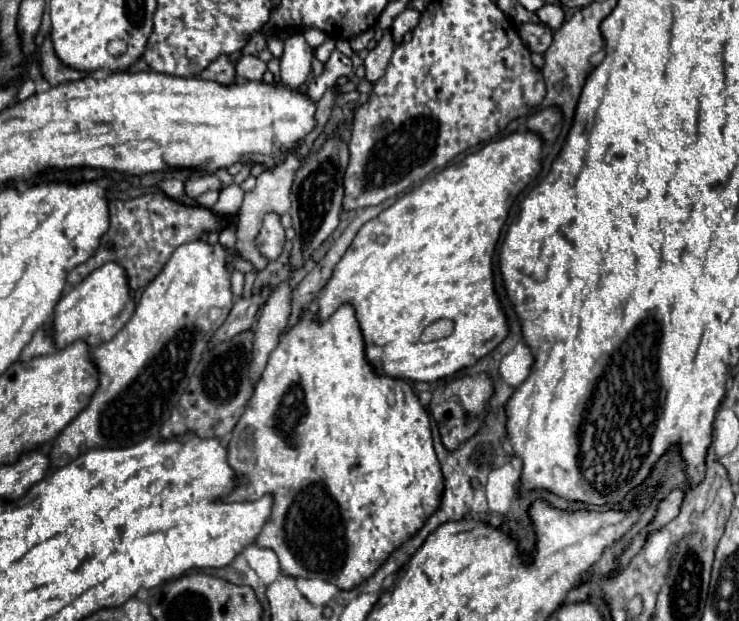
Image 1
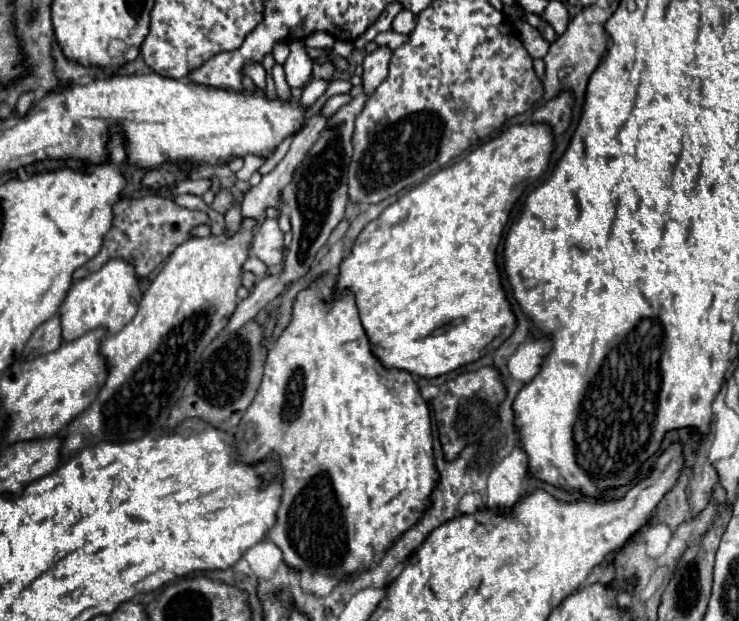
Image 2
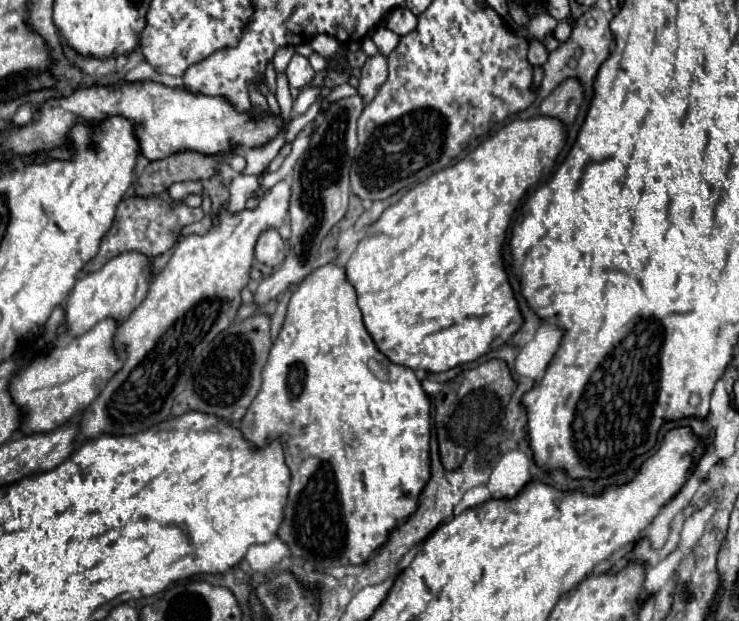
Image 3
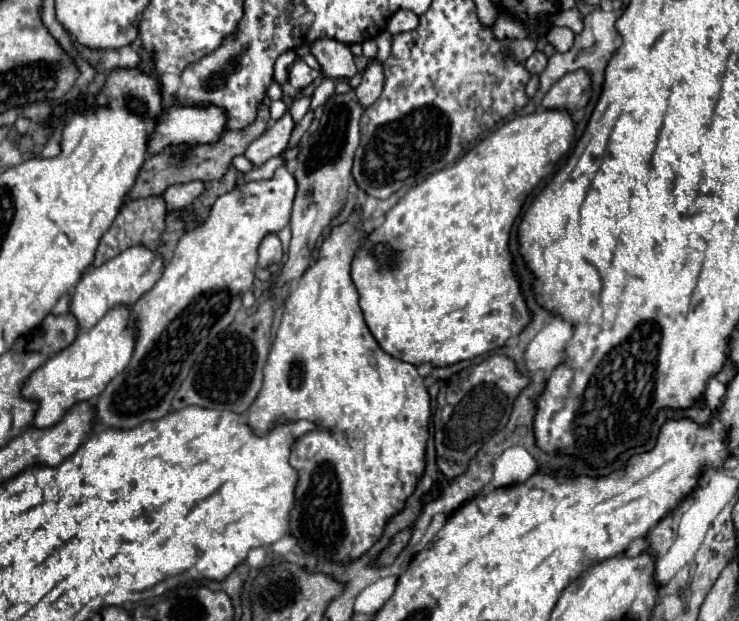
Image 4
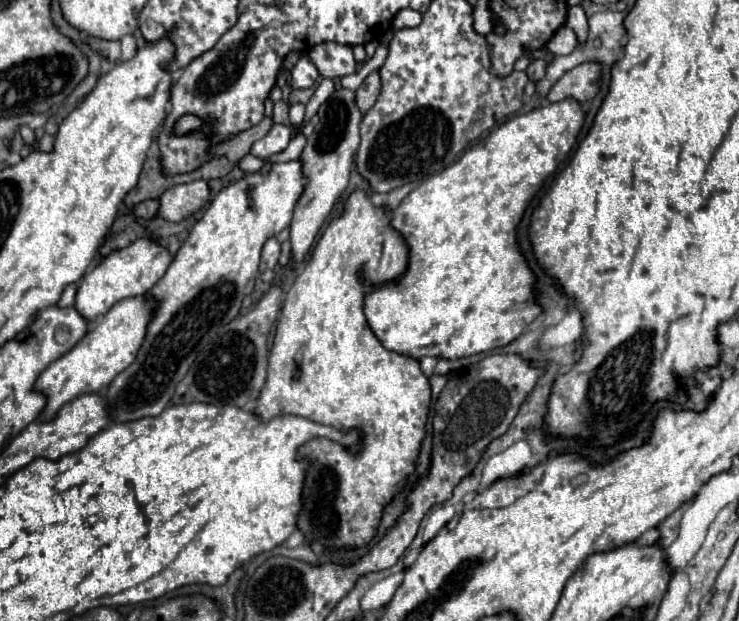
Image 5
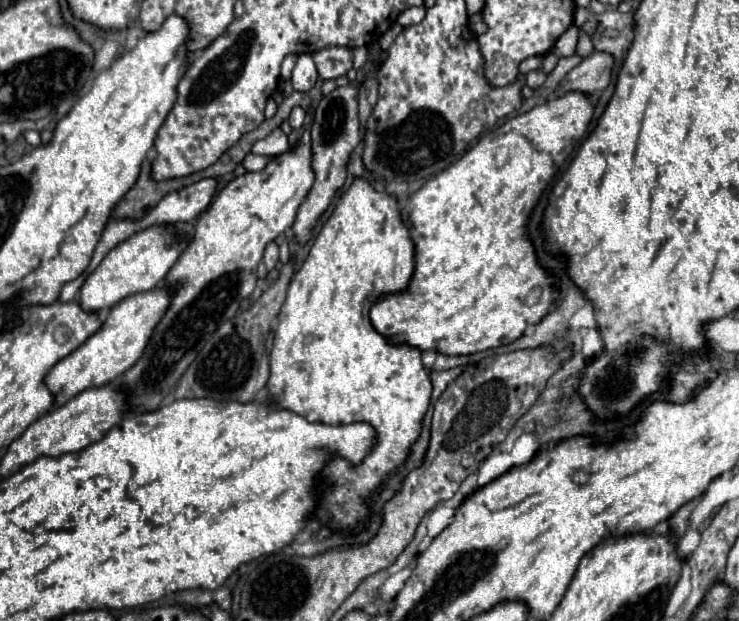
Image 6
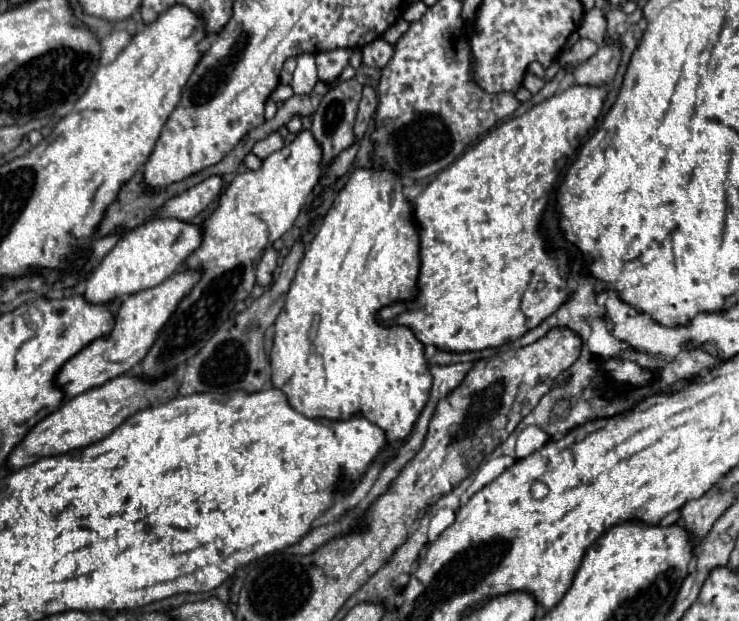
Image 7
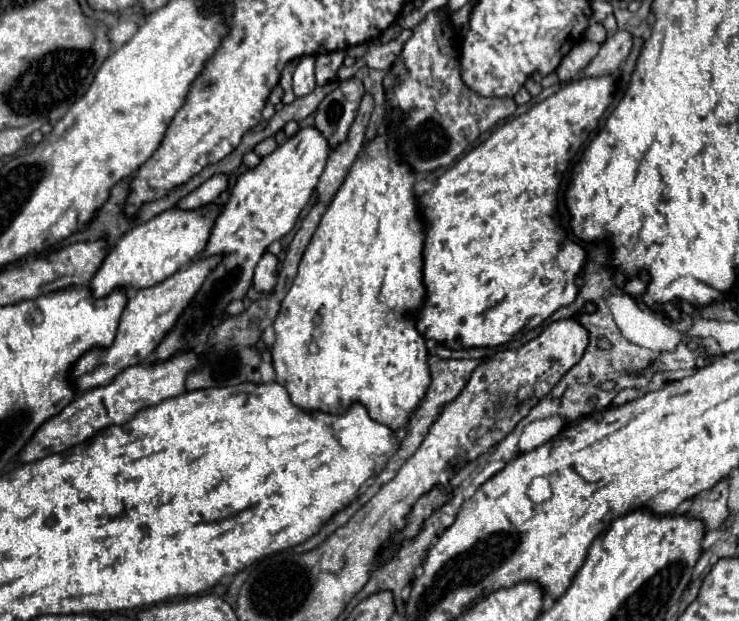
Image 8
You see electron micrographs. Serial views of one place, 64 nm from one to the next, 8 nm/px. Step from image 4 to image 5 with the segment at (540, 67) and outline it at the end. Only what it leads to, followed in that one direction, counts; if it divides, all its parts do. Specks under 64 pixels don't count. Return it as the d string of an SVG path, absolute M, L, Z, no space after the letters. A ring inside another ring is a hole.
M544 60L532 62L532 64L528 66L528 70L526 70L526 74L528 74L528 78L530 78L532 82L540 82L540 80L544 78L544 72L546 72L546 62L544 62Z

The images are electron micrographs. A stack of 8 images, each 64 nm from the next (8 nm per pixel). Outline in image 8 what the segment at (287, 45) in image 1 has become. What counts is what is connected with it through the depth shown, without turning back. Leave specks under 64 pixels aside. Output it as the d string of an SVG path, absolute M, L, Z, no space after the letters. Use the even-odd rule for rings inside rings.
M304 56L294 70L294 94L306 96L316 88L314 82L314 56Z

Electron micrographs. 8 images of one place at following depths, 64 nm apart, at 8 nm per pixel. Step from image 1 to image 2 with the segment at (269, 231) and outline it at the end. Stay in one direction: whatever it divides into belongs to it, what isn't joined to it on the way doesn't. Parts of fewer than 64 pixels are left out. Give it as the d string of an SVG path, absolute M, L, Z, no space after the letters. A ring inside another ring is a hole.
M264 220L252 240L252 254L266 266L282 264L284 260L284 234L276 220Z

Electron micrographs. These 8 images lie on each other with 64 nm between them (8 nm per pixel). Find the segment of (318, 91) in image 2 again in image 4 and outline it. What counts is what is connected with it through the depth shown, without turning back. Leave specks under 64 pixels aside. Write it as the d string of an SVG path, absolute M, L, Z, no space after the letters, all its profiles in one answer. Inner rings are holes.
M298 98L298 100L294 100L294 102L292 102L292 106L290 106L292 120L294 120L294 122L300 122L300 120L304 118L304 114L306 114L308 106L310 106L310 98Z

